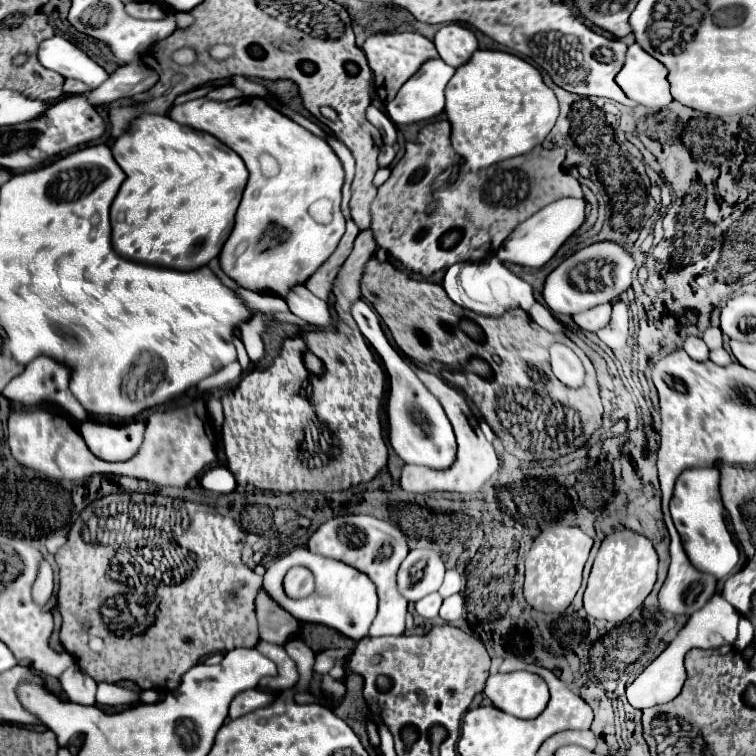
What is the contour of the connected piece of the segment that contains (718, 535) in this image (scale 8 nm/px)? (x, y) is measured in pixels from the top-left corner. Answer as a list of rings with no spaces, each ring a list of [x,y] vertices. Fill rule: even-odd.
[[[718,468],[684,470],[674,486],[674,496],[670,500],[670,514],[690,562],[700,572],[724,578],[736,566],[740,552],[724,522],[724,506],[718,490],[718,478],[720,478]]]

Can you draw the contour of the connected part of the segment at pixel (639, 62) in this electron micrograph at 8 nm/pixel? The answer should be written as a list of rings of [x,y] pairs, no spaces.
[[[632,44],[626,52],[626,64],[616,76],[616,82],[624,94],[650,108],[666,108],[674,98],[670,94],[668,70],[652,54],[644,52],[638,44]]]

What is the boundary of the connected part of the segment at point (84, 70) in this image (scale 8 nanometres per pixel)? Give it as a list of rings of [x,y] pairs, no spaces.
[[[52,36],[40,42],[36,56],[44,68],[54,70],[64,78],[80,80],[90,88],[100,86],[108,78],[108,72],[100,64],[96,64],[78,46],[60,36]]]

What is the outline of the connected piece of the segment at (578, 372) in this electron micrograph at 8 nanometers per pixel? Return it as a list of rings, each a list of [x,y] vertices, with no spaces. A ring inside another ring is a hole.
[[[554,344],[552,348],[554,350],[550,350],[550,366],[554,376],[570,388],[580,388],[580,384],[584,382],[584,368],[578,356],[564,344]]]

